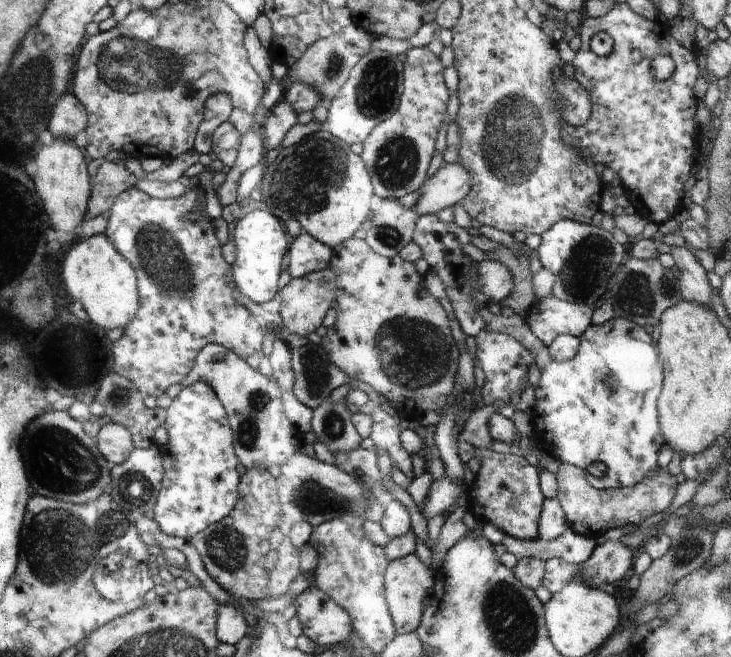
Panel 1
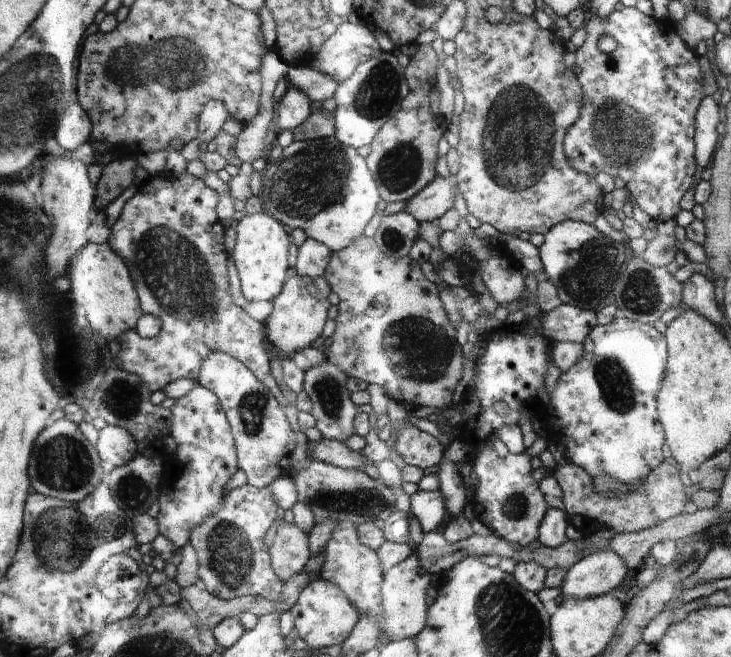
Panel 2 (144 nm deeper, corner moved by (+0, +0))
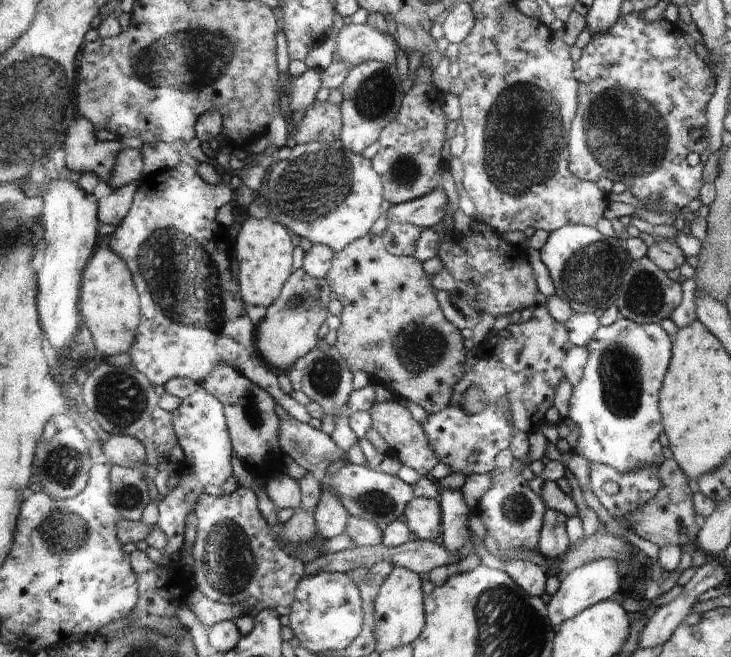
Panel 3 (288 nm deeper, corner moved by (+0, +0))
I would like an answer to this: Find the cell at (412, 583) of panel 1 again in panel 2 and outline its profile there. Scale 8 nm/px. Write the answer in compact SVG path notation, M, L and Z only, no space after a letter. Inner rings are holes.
M411 554L403 562L395 564L385 572L385 586L381 588L383 596L383 608L385 608L385 624L383 632L387 638L393 640L415 640L415 636L423 630L425 626L425 592L431 582L431 574L421 566L421 560Z

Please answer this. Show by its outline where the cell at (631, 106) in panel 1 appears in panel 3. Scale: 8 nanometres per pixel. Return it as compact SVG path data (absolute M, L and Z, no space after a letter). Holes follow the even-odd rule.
M643 10L619 16L605 34L591 36L573 68L579 82L577 104L581 102L581 112L577 112L573 128L569 128L569 168L573 168L573 176L593 182L599 176L611 182L621 180L645 210L659 214L677 214L689 200L699 196L701 168L711 152L705 136L701 134L693 140L691 132L705 128L705 106L713 96L715 72L697 58L685 40L677 26L665 18L645 22ZM687 152L695 152L695 166L685 164Z

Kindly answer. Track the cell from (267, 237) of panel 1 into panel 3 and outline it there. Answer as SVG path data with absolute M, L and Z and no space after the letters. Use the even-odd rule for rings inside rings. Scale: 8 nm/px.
M247 218L241 224L241 232L233 242L235 262L237 262L237 278L241 282L241 296L247 304L257 304L271 308L277 298L281 296L285 282L293 276L293 240L291 230L287 230L283 224L273 222L267 218Z

